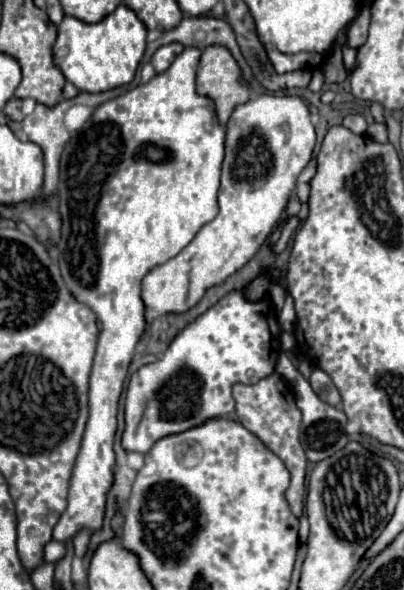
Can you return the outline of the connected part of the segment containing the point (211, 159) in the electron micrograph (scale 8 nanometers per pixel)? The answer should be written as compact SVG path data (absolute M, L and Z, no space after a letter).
M186 47L168 71L156 75L146 85L138 85L128 93L98 105L78 137L68 141L60 159L58 209L62 217L62 237L58 241L58 265L74 297L98 315L102 331L90 373L90 417L70 479L68 509L62 513L52 531L54 541L66 541L82 527L98 529L102 525L106 493L114 481L112 441L116 433L118 399L134 347L146 329L140 281L150 269L176 257L218 213L216 193L220 187L220 165L224 159L224 129L216 119L214 101L196 91L198 61L200 51Z

